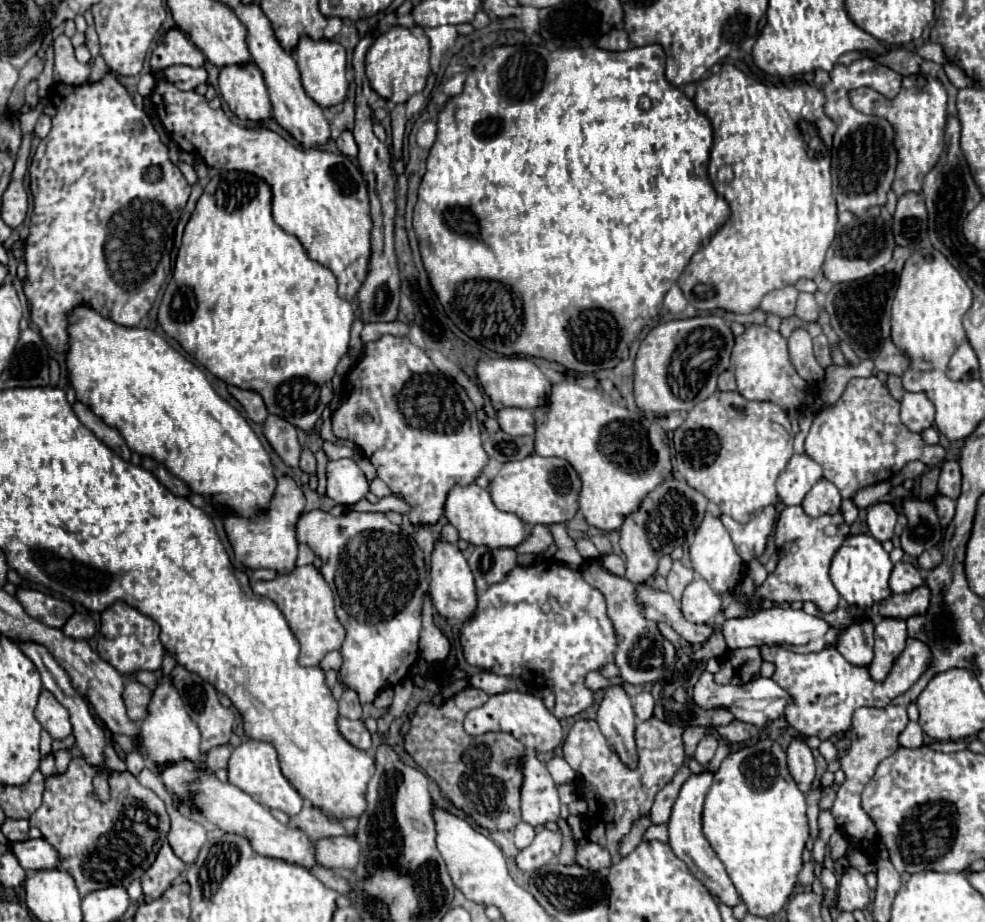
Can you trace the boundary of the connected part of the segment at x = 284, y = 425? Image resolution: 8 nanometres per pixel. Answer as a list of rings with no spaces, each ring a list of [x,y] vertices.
[[[268,416],[268,420],[264,422],[264,436],[286,466],[298,468],[302,448],[298,442],[296,428],[292,424],[278,416]]]

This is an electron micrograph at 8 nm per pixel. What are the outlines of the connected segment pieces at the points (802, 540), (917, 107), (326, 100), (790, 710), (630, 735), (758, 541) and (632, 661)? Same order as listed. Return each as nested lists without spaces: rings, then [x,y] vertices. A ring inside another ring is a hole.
[[[786,506],[780,512],[780,518],[776,522],[776,534],[774,534],[774,546],[778,550],[778,564],[776,570],[768,574],[764,584],[752,594],[752,596],[736,596],[736,602],[750,604],[750,602],[762,602],[772,600],[774,604],[782,602],[814,602],[822,612],[832,612],[838,606],[840,594],[832,586],[832,580],[828,576],[830,560],[834,552],[842,546],[844,538],[848,536],[848,526],[842,518],[842,514],[824,514],[818,518],[810,518],[800,506]]]
[[[922,74],[908,76],[902,80],[902,90],[896,98],[888,100],[870,88],[858,88],[850,92],[852,106],[860,112],[876,114],[886,118],[896,132],[898,168],[892,190],[902,196],[906,192],[920,192],[926,172],[934,168],[944,150],[944,128],[946,128],[946,90],[938,80],[928,82]]]
[[[302,36],[294,50],[294,58],[298,62],[302,86],[316,104],[328,108],[344,102],[348,92],[348,80],[346,80],[346,50],[342,44],[334,40],[310,40],[310,36]]]
[[[908,638],[904,652],[894,662],[894,668],[888,672],[886,680],[876,682],[872,680],[868,666],[850,664],[842,654],[838,654],[834,646],[810,654],[796,654],[782,646],[760,646],[760,652],[766,662],[772,662],[776,666],[772,680],[780,688],[790,692],[792,702],[786,704],[786,722],[802,736],[818,736],[820,740],[828,740],[832,734],[848,732],[854,710],[862,706],[888,706],[896,696],[904,694],[920,678],[930,658],[926,644]]]
[[[620,684],[606,688],[604,698],[598,706],[596,722],[608,742],[616,748],[622,762],[630,768],[636,766],[636,742],[634,742],[634,710],[630,696]]]
[[[774,506],[764,508],[764,510],[762,510],[756,518],[752,518],[748,524],[740,524],[740,522],[732,520],[730,516],[726,516],[726,514],[720,516],[724,528],[726,528],[726,530],[730,532],[730,536],[732,536],[732,542],[734,542],[734,546],[736,546],[738,556],[740,556],[744,562],[750,562],[750,560],[758,558],[758,556],[764,552],[768,534],[772,532],[774,516],[776,516]]]
[[[598,558],[586,560],[580,566],[580,572],[582,572],[582,578],[590,586],[598,588],[608,602],[608,616],[618,636],[614,664],[620,668],[620,678],[628,684],[648,684],[648,682],[660,680],[664,676],[664,670],[670,670],[674,666],[676,648],[672,646],[672,642],[662,638],[658,626],[652,620],[646,620],[646,616],[642,616],[642,604],[638,604],[636,584],[632,584],[630,580],[622,576],[608,572]]]

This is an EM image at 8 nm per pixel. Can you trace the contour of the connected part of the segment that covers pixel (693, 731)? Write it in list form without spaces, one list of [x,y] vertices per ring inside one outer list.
[[[688,728],[684,732],[684,744],[686,744],[686,758],[694,754],[696,744],[700,742],[700,738],[706,734],[706,728]]]

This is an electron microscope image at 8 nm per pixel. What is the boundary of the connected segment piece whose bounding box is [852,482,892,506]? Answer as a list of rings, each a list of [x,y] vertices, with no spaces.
[[[880,482],[880,484],[874,484],[874,486],[866,486],[862,490],[858,490],[858,494],[852,498],[854,504],[858,506],[858,502],[878,502],[882,496],[888,494],[890,490],[890,482]]]

